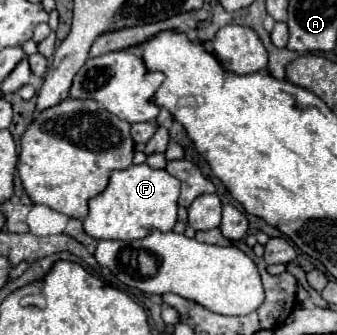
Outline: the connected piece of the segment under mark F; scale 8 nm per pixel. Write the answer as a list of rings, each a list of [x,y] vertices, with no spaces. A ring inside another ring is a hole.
[[[146,163],[132,165],[124,171],[112,171],[108,187],[88,201],[84,231],[94,239],[142,239],[150,229],[172,231],[176,225],[180,181],[164,169],[150,169]]]

